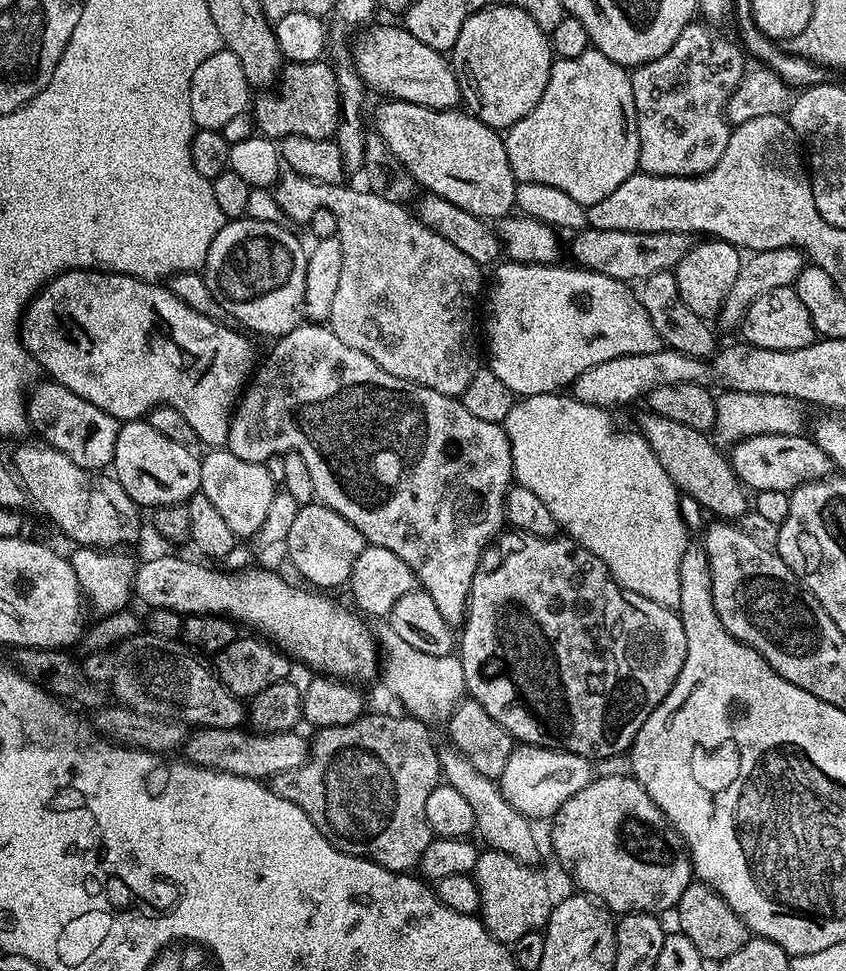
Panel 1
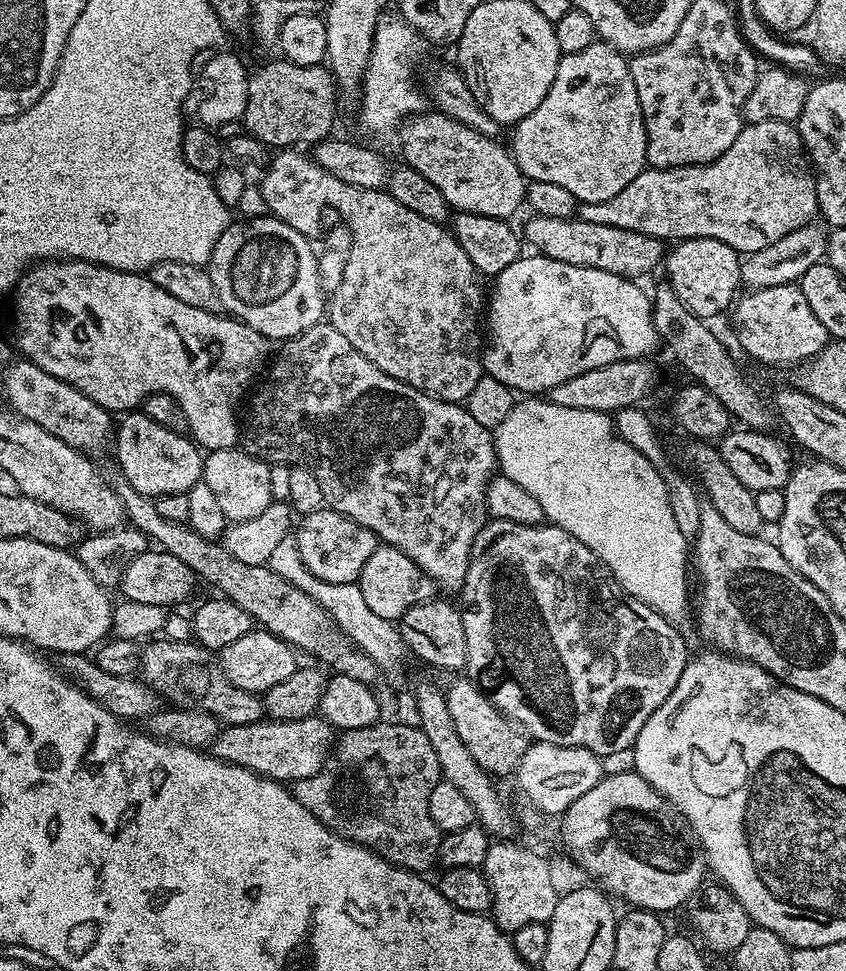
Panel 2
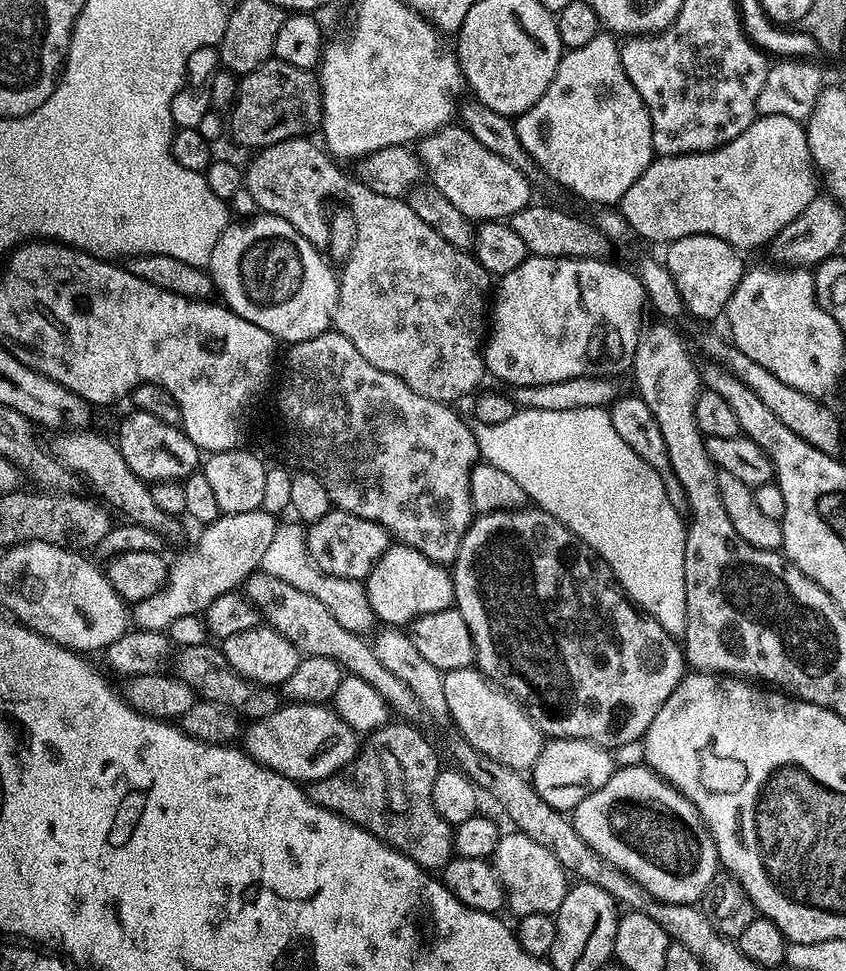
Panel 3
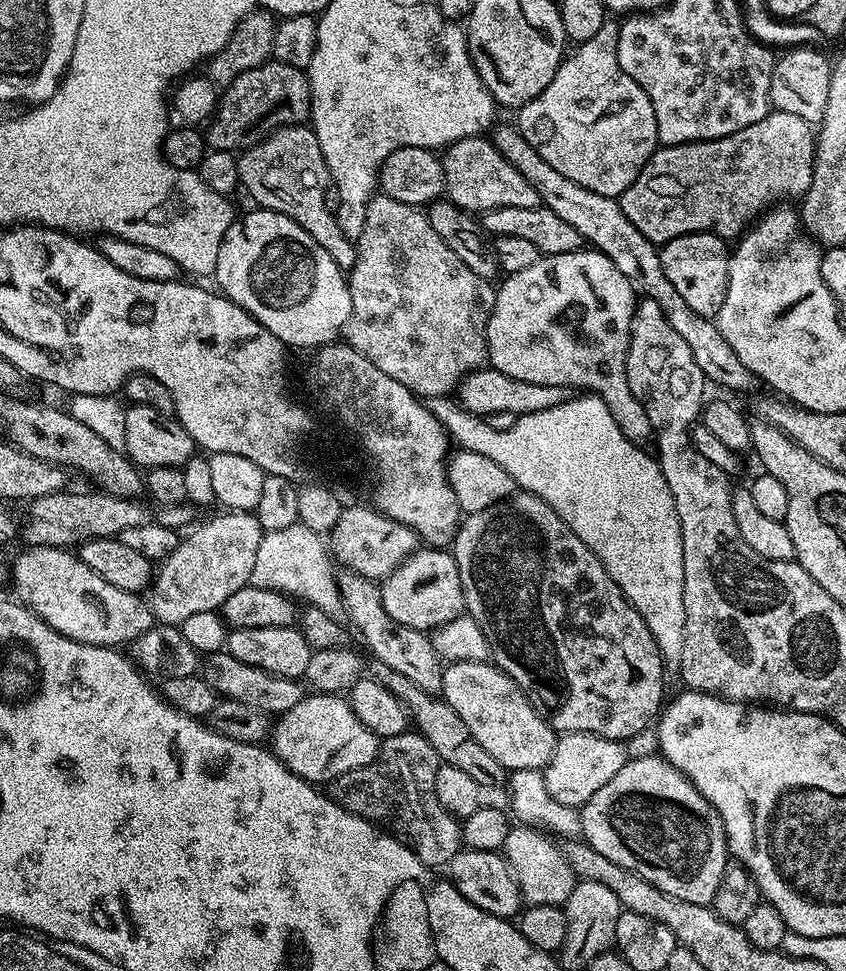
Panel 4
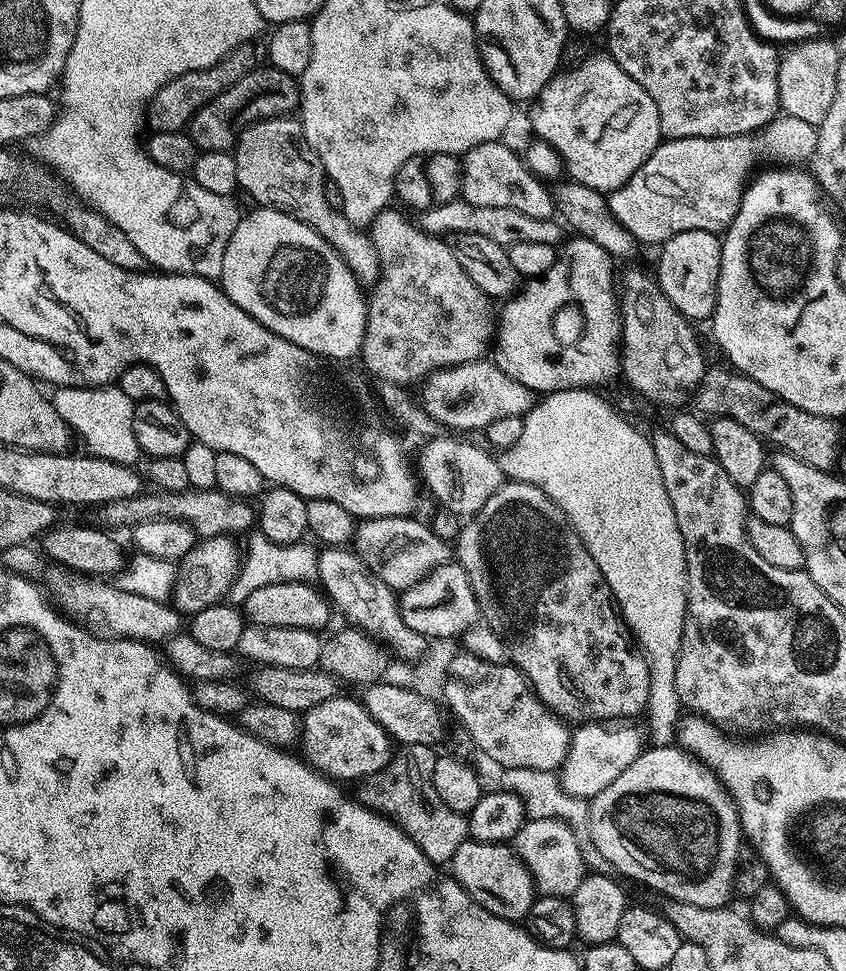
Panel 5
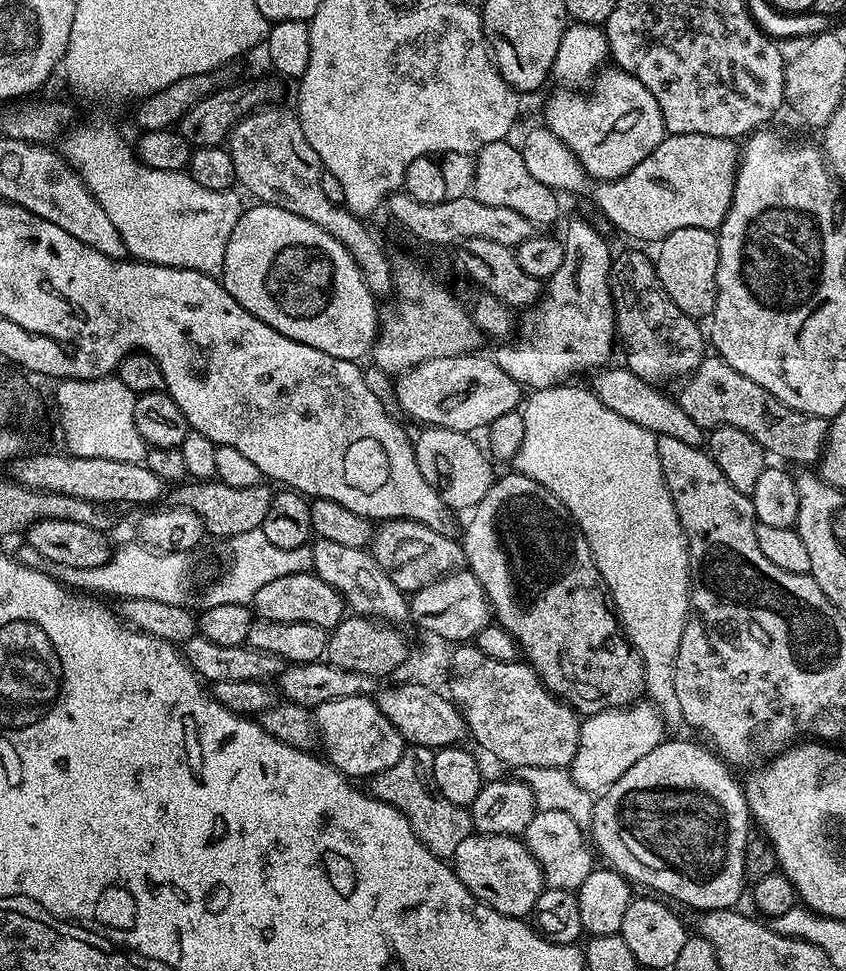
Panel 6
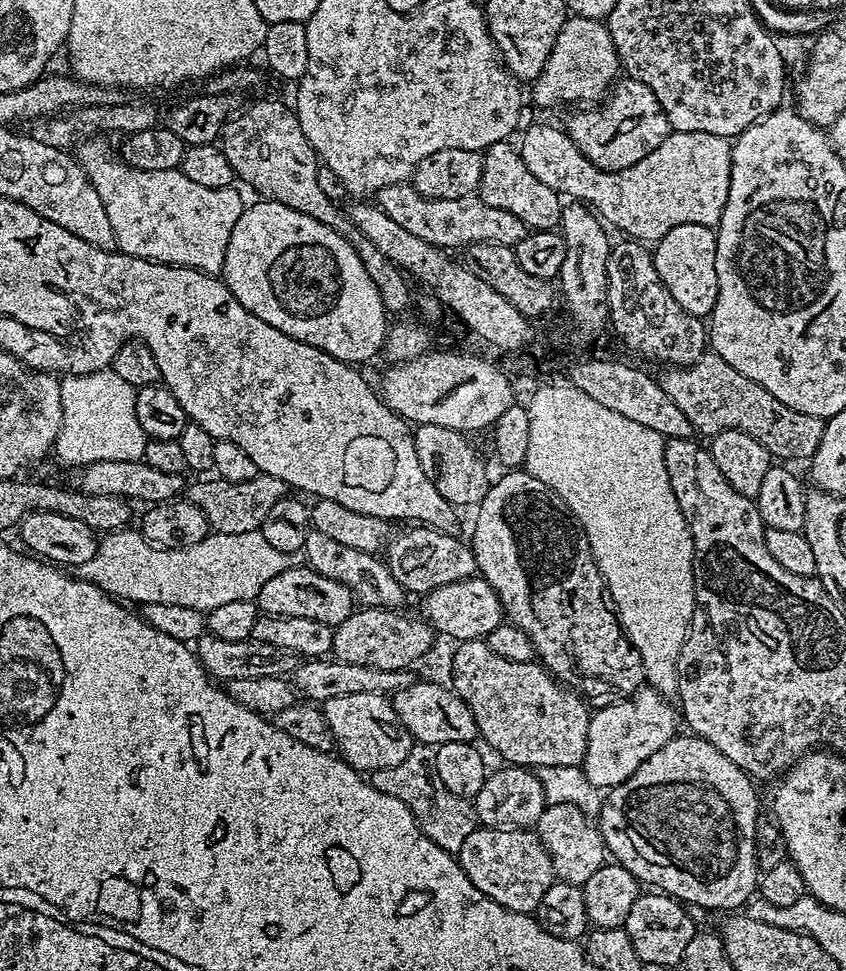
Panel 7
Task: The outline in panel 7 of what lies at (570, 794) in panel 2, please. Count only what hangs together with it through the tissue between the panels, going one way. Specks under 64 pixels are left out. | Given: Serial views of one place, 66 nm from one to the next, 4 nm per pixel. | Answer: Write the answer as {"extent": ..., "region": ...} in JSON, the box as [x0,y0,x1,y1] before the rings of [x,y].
{"extent":[582,686,678,790],"region":[[[641,686],[631,696],[605,708],[595,709],[588,718],[586,754],[582,769],[586,778],[599,790],[618,787],[650,754],[662,750],[666,742],[677,735],[678,716],[665,697],[647,686]]]}

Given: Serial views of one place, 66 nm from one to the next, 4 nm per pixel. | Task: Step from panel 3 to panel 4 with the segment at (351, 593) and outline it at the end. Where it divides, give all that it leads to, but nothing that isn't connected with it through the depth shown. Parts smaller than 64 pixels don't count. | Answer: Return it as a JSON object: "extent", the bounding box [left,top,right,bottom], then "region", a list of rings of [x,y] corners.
{"extent":[250,522,345,618],"region":[[[297,522],[277,532],[265,531],[258,546],[258,558],[254,558],[250,584],[253,588],[274,590],[297,601],[305,600],[305,605],[322,610],[327,616],[340,618],[345,615],[344,603],[332,568],[334,561],[326,547],[325,537],[310,530],[310,526]]]}

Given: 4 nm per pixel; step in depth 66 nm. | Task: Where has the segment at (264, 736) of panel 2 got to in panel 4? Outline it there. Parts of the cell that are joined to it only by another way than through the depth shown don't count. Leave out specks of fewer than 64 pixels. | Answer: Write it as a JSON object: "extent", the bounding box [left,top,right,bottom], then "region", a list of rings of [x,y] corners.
{"extent":[270,694,381,786],"region":[[[305,694],[302,702],[297,702],[290,710],[275,717],[270,733],[270,750],[298,778],[317,786],[327,785],[342,774],[350,774],[362,766],[370,766],[380,754],[381,737],[375,736],[369,728],[358,722],[358,716],[340,694]]]}

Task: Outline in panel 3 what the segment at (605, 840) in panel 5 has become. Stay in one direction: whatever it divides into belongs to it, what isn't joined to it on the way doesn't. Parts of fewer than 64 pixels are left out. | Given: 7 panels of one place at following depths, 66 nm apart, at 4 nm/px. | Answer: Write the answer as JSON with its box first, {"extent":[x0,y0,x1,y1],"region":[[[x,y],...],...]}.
{"extent":[570,764,721,904],"region":[[[644,764],[638,766],[630,766],[629,768],[616,768],[612,773],[612,777],[606,782],[606,786],[602,786],[598,790],[594,790],[594,794],[590,794],[586,798],[582,798],[582,802],[578,802],[578,806],[572,809],[570,819],[574,830],[578,830],[578,834],[582,834],[582,842],[586,842],[586,846],[590,846],[602,856],[606,858],[606,862],[613,864],[618,870],[625,872],[627,876],[632,878],[638,886],[642,886],[656,900],[661,900],[667,904],[696,904],[703,901],[708,894],[708,887],[714,878],[714,874],[721,867],[720,855],[716,849],[716,843],[712,841],[712,836],[704,826],[704,821],[700,819],[698,810],[680,793],[680,791],[672,784],[666,783],[657,772]]]}

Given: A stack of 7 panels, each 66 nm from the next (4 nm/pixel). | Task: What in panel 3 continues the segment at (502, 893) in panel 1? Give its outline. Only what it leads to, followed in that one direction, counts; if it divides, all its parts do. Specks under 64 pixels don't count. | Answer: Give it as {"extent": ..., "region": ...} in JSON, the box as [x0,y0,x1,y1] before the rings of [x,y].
{"extent":[490,830,570,918],"region":[[[515,830],[505,831],[490,863],[502,882],[506,908],[513,912],[513,917],[519,918],[526,914],[552,916],[562,906],[562,898],[566,898],[570,887],[569,877],[558,858],[554,858],[554,854],[550,854],[550,850],[545,850],[539,842],[534,842],[534,838],[526,838],[526,834]]]}

